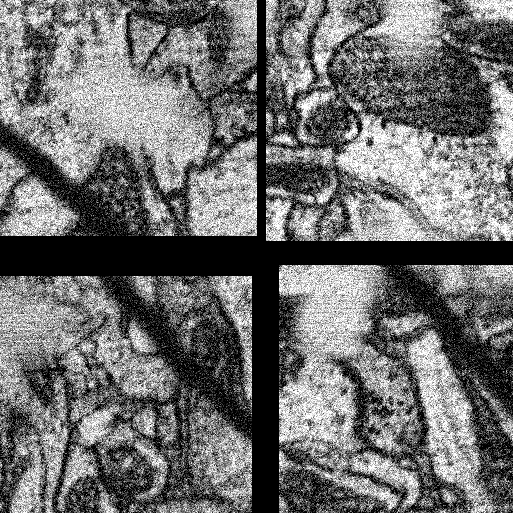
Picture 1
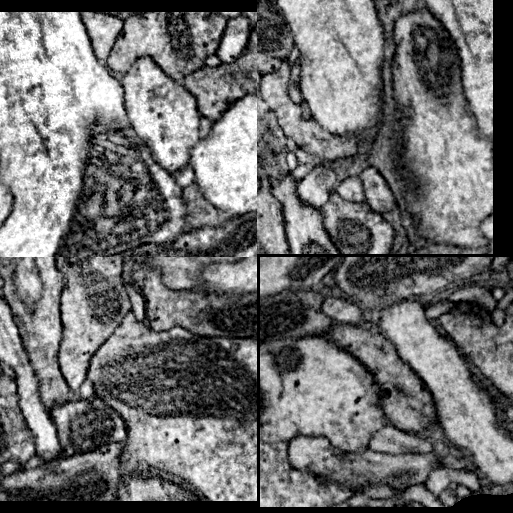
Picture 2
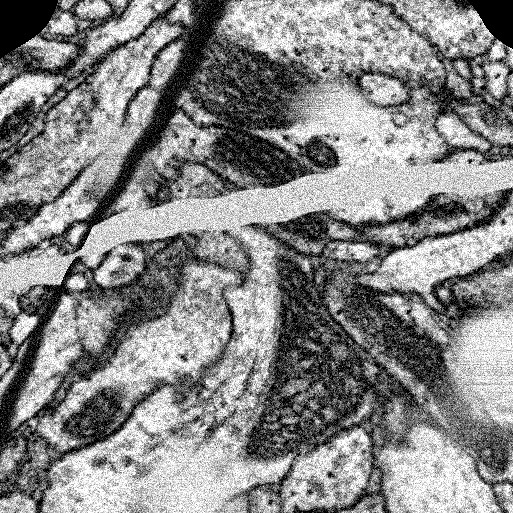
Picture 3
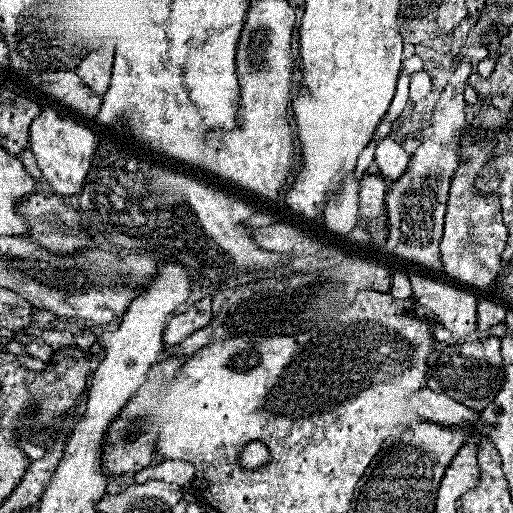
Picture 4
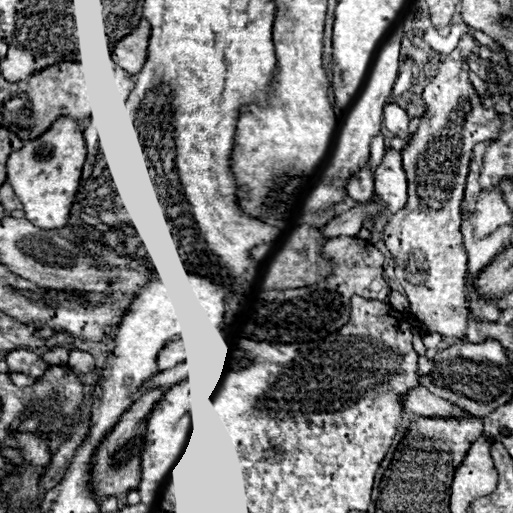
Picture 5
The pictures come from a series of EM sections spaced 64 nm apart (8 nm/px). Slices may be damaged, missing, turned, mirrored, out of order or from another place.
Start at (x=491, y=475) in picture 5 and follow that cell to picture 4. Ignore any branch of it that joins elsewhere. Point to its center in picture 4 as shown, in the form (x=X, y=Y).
(x=462, y=475)

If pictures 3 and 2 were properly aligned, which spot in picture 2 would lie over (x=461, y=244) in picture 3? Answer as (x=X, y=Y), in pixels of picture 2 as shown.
(x=433, y=366)

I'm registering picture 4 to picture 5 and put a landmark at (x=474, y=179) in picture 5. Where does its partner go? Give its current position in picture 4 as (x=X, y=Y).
(x=455, y=207)

